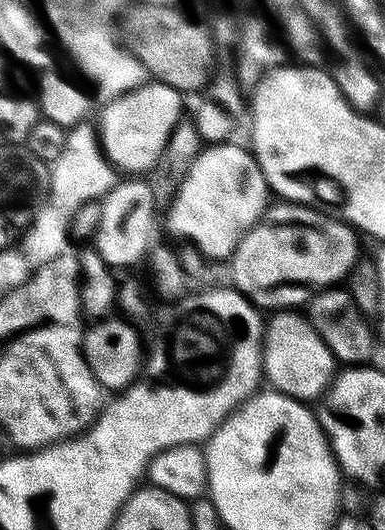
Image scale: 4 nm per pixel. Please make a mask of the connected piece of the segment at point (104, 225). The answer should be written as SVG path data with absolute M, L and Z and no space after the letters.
M131 177L126 180L116 182L115 187L109 194L104 195L101 202L101 225L97 225L97 233L93 240L94 250L99 252L101 258L107 262L108 267L118 269L118 267L131 267L134 263L141 264L148 258L148 252L156 242L155 238L155 193L150 182L142 183L144 180L139 177Z

